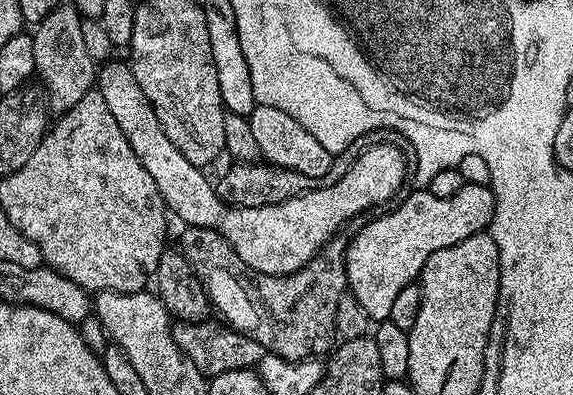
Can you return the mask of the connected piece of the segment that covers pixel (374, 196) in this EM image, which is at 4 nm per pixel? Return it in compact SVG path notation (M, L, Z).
M126 60L102 62L97 69L95 89L101 99L105 99L105 107L109 107L113 119L117 119L121 135L129 139L129 147L133 147L137 159L141 159L141 167L145 167L153 183L157 183L157 191L161 191L168 210L174 216L176 213L184 226L209 228L220 233L249 267L265 275L293 274L305 267L344 228L346 221L366 209L383 207L378 205L385 204L409 177L408 158L406 161L402 151L392 143L382 143L365 151L333 187L309 190L269 206L227 205L216 193L212 178L207 178L200 166L189 163L189 159L169 143L169 135L161 131L161 123L157 123L157 115Z

